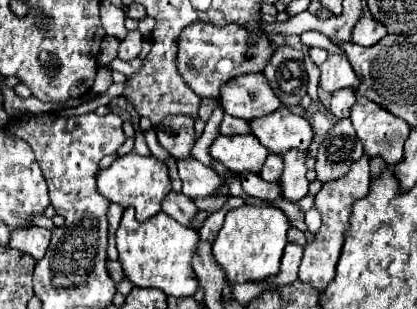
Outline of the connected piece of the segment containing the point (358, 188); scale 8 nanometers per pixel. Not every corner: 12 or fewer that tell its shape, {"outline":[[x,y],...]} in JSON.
{"outline":[[370,158],[324,182],[322,226],[304,248],[300,280],[320,292],[334,276],[350,208],[370,188]]}

